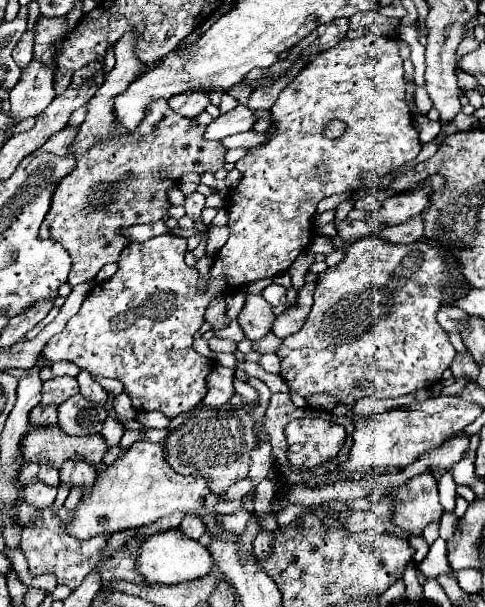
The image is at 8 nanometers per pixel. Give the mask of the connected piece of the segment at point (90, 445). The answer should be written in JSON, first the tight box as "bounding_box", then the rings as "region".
{"bounding_box":[22,426,108,468],"region":[[[58,426],[56,428],[32,428],[22,442],[24,462],[50,464],[60,468],[72,456],[86,460],[96,466],[108,452],[100,434],[96,436],[68,436]]]}

